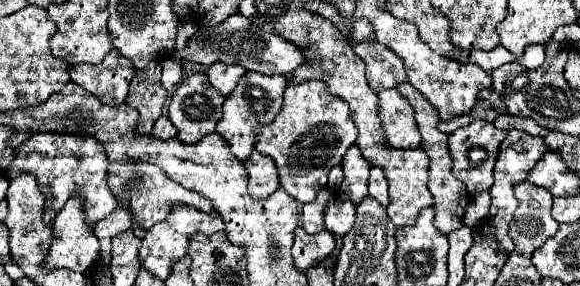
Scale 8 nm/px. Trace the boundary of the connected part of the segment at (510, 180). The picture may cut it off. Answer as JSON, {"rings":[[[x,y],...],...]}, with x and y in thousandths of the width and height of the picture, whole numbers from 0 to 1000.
{"rings":[[[895,455],[878,458],[872,490],[866,497],[866,510],[859,524],[859,552],[855,552],[855,580],[852,580],[852,650],[845,657],[848,720],[845,720],[845,741],[838,755],[838,776],[852,797],[852,818],[855,818],[855,839],[859,839],[859,874],[869,874],[872,888],[883,881],[883,832],[876,825],[876,776],[883,769],[883,748],[893,720],[893,706],[886,692],[886,650],[890,650],[890,636],[907,629],[910,601],[938,545],[941,524],[945,524],[945,510],[938,503],[934,483],[914,476],[914,469]]]}

